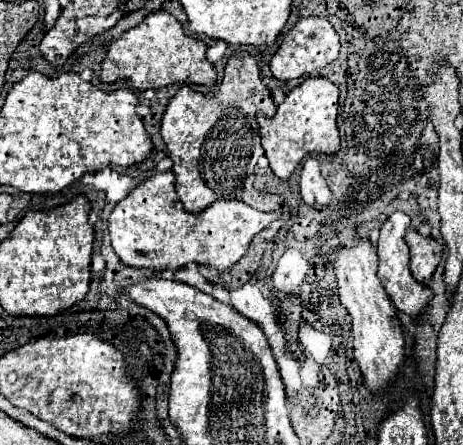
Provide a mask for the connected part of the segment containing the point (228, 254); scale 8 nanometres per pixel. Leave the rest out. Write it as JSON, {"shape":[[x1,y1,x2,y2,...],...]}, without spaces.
{"shape":[[161,172,117,202,109,216,109,236,115,254,131,268,175,272,195,262,227,272,245,254,253,236,273,220,273,214,257,212,239,200,219,200,203,214,187,214,175,192,173,172]]}

